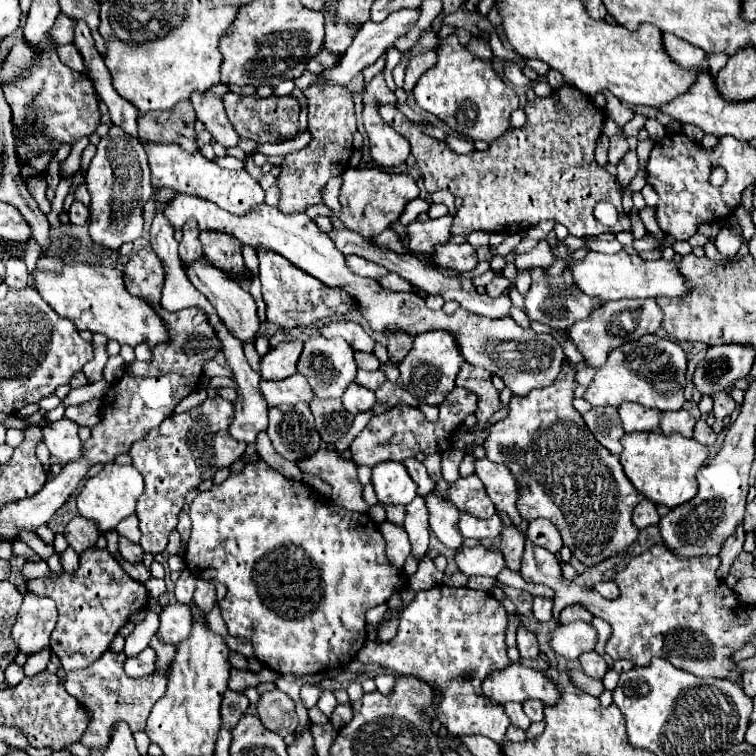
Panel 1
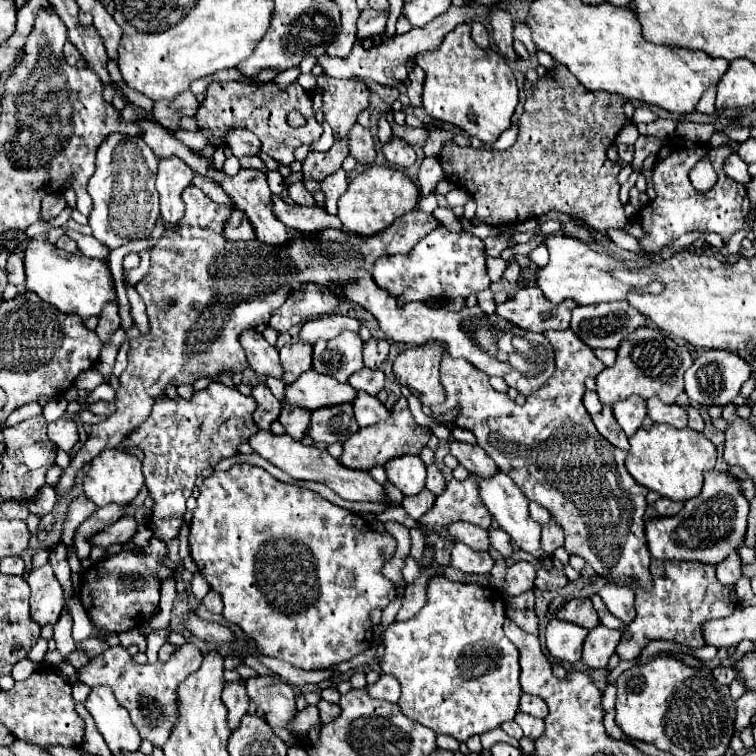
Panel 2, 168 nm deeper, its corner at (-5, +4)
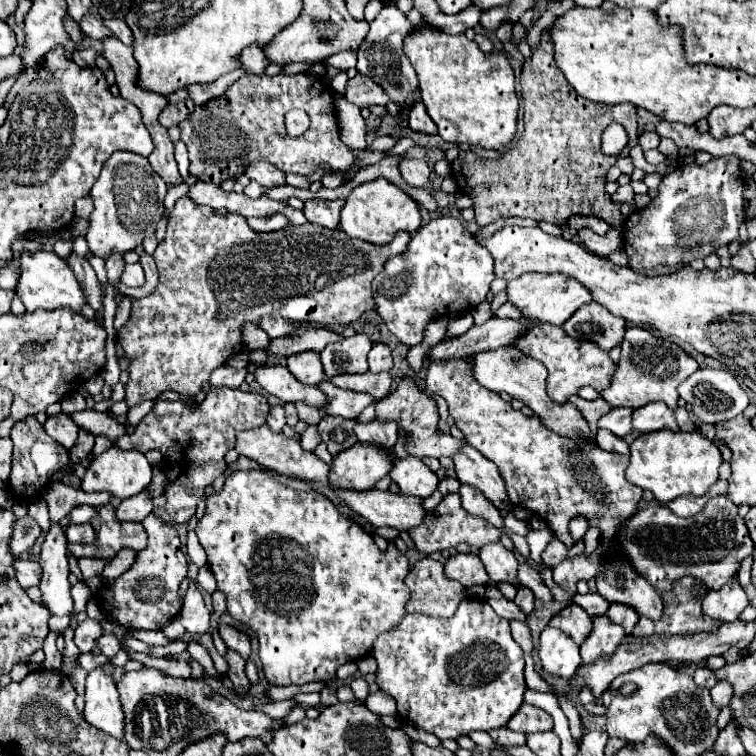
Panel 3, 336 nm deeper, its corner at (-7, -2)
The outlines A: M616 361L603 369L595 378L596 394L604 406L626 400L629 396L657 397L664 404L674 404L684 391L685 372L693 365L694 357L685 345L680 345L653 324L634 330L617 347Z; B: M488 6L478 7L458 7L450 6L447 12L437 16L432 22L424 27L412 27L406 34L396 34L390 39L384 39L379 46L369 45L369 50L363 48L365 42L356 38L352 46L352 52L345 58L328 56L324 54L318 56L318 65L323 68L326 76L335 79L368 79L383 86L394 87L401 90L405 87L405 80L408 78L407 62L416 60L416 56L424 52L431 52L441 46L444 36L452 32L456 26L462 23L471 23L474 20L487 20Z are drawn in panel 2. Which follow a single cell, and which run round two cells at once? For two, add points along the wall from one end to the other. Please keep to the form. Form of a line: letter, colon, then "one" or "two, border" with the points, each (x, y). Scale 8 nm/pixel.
A: one
B: one

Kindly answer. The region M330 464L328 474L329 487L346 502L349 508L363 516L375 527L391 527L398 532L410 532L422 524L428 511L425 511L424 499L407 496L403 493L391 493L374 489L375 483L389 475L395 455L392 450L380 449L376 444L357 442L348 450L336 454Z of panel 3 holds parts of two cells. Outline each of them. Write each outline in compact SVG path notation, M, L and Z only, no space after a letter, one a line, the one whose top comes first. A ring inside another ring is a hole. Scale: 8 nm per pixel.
M357 442L348 450L336 454L330 464L328 474L329 487L336 490L368 491L375 487L375 483L389 475L395 455L392 450L380 449L376 444Z
M376 489L368 491L336 490L349 508L375 527L391 527L398 532L410 532L422 524L428 511L424 499Z

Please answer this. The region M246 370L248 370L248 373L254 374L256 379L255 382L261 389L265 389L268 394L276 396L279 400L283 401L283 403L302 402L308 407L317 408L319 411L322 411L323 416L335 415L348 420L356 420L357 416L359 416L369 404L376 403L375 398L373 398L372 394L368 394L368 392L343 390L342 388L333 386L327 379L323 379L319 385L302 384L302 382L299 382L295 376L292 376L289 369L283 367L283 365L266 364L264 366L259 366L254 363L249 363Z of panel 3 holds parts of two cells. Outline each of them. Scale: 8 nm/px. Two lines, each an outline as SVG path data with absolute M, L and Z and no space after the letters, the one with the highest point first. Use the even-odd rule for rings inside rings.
M249 363L246 370L248 373L254 374L255 382L261 389L276 396L283 403L302 402L308 407L317 408L319 411L327 407L328 396L321 391L319 385L302 384L283 365L266 364L259 366Z
M323 379L319 388L328 396L327 407L322 415L335 415L348 420L356 420L357 416L369 406L376 403L375 398L368 392L353 392L333 386L327 379Z

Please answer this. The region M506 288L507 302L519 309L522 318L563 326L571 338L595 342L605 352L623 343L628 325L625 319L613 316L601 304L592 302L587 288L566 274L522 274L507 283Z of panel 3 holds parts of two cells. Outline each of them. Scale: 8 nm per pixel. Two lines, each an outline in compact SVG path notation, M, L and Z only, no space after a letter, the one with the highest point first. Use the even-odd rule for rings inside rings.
M522 274L521 277L507 283L506 288L507 302L519 309L522 318L556 326L563 326L578 308L592 302L587 288L566 274Z
M591 302L578 308L563 327L571 338L595 342L603 351L609 352L623 343L627 325L625 319L613 316L597 302Z

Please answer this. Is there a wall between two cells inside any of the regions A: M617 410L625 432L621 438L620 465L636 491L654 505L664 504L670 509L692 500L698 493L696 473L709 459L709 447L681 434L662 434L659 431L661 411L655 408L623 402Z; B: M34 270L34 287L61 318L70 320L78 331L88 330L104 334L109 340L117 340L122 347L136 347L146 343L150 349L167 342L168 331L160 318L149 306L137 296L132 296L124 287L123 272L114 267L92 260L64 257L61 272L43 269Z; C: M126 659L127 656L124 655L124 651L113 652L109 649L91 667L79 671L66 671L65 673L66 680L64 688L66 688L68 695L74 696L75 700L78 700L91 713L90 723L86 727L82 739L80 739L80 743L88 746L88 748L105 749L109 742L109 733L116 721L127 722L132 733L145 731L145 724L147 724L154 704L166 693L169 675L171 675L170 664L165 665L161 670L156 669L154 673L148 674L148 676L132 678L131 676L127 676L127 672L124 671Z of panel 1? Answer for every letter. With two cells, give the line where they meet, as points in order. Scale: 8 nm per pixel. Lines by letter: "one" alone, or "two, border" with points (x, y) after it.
A: two, border (658, 429), (641, 431), (624, 433)
B: one
C: one

